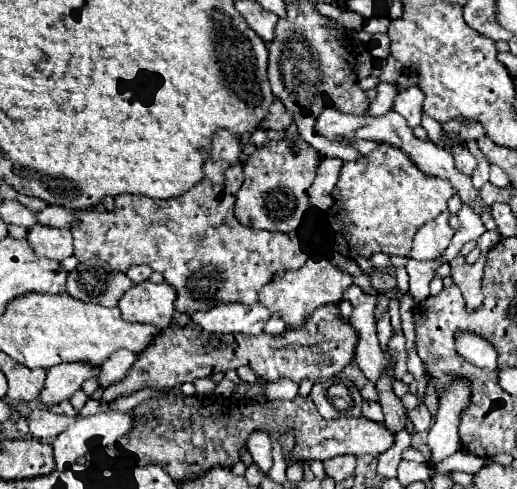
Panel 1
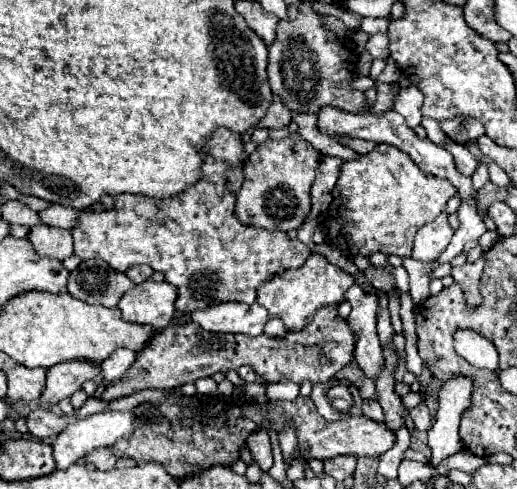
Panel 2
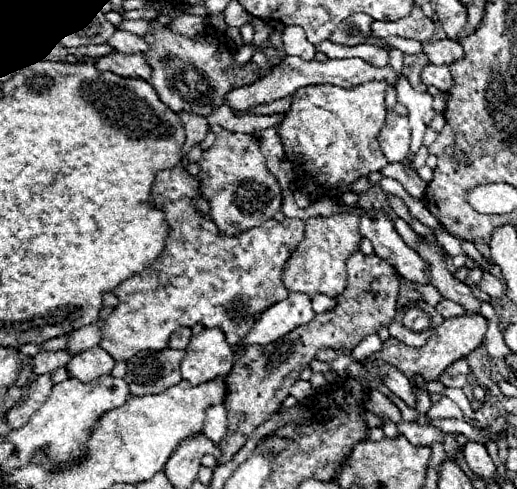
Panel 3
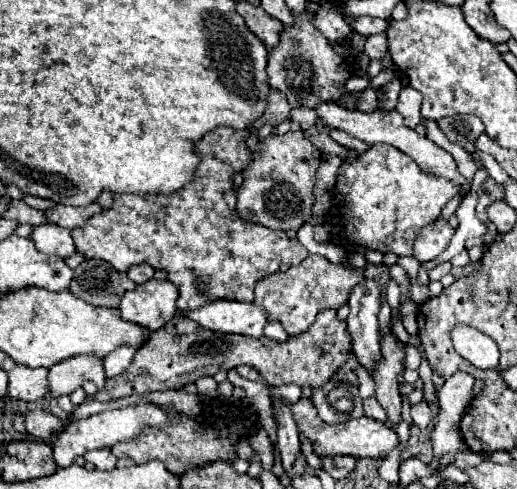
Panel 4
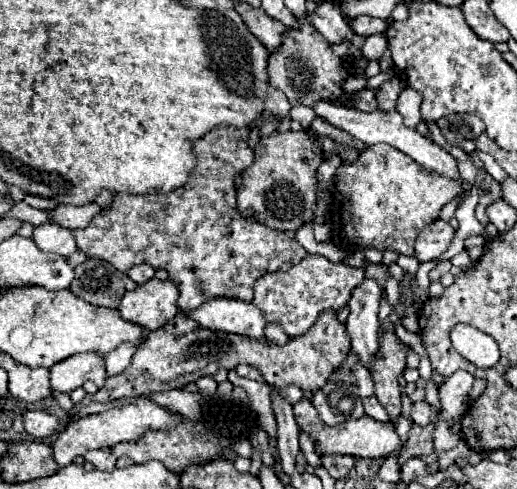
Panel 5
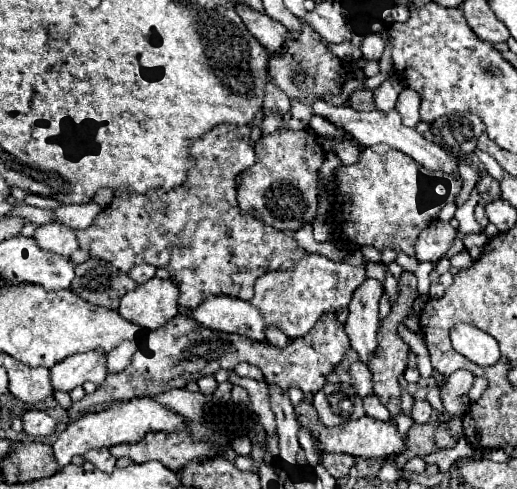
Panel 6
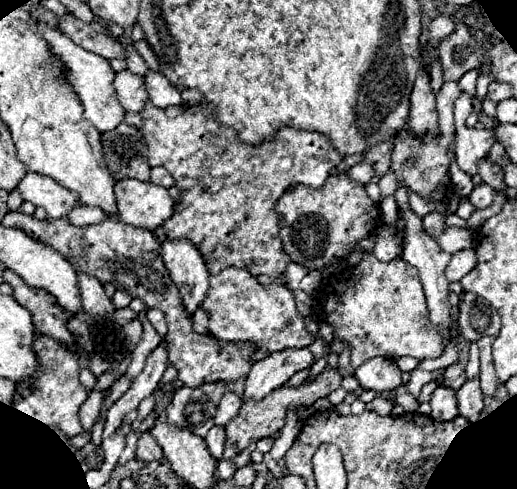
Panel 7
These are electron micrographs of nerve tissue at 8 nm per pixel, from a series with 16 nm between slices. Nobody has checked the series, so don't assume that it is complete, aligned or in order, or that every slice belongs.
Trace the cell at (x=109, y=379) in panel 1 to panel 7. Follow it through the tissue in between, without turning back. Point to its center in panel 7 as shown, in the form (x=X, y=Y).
(x=79, y=217)

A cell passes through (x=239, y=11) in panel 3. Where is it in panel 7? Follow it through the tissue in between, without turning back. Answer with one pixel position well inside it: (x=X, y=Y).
(x=482, y=197)

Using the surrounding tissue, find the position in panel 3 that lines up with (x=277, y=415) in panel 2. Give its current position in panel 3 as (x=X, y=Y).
(x=375, y=370)

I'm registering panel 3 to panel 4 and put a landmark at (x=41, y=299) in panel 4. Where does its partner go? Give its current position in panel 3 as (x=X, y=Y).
(x=116, y=418)

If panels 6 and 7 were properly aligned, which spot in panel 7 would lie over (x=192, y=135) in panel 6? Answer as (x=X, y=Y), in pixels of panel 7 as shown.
(x=296, y=122)

